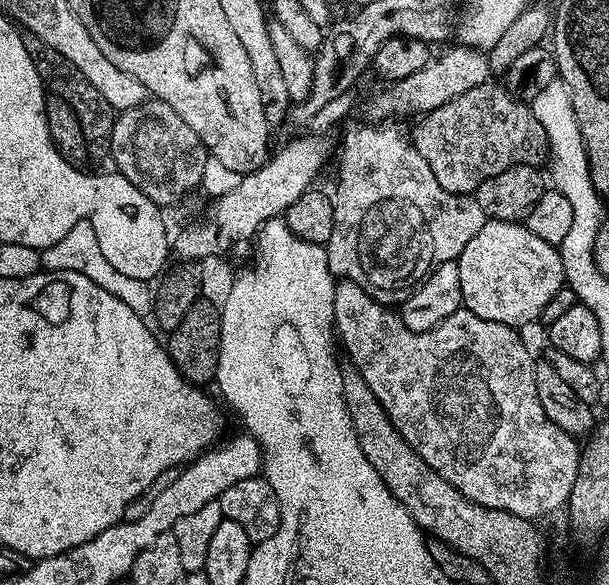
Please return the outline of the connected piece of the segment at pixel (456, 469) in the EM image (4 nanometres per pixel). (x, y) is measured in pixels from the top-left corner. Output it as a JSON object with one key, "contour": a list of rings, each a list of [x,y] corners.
{"contour":[[[340,279],[335,285],[334,331],[337,333],[338,343],[342,349],[344,346],[351,358],[350,367],[359,372],[361,378],[365,378],[369,390],[373,390],[379,404],[387,412],[387,417],[391,419],[393,426],[399,431],[407,445],[433,470],[437,470],[437,474],[441,474],[445,478],[445,482],[449,482],[462,496],[481,506],[505,511],[532,522],[538,521],[538,516],[547,516],[550,512],[557,511],[558,508],[560,511],[566,505],[569,494],[573,490],[573,482],[577,478],[579,469],[581,448],[576,437],[565,434],[565,430],[553,426],[553,422],[549,422],[545,410],[541,410],[541,398],[537,398],[537,386],[535,385],[536,361],[531,360],[531,352],[527,349],[526,342],[519,337],[520,333],[508,324],[477,318],[477,314],[473,314],[464,307],[449,314],[449,318],[445,318],[445,322],[441,322],[433,330],[414,332],[403,325],[402,315],[398,311],[390,312],[385,305],[378,304],[374,299],[378,300],[368,289],[354,284],[351,280]]]}

